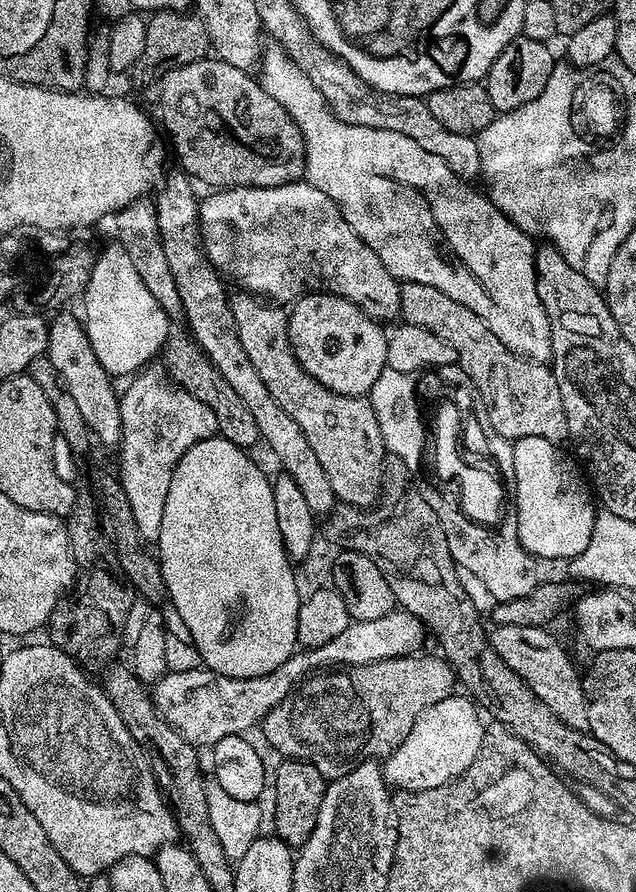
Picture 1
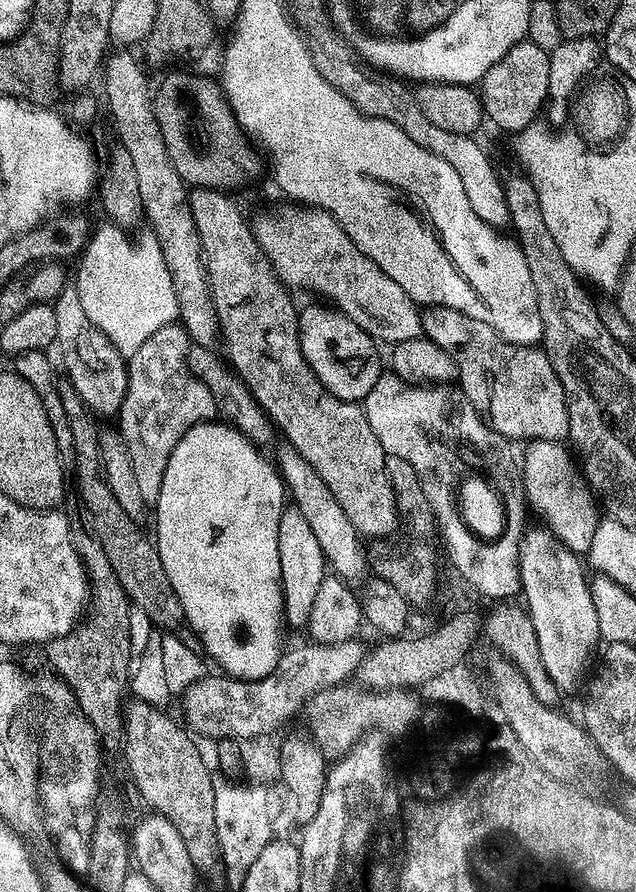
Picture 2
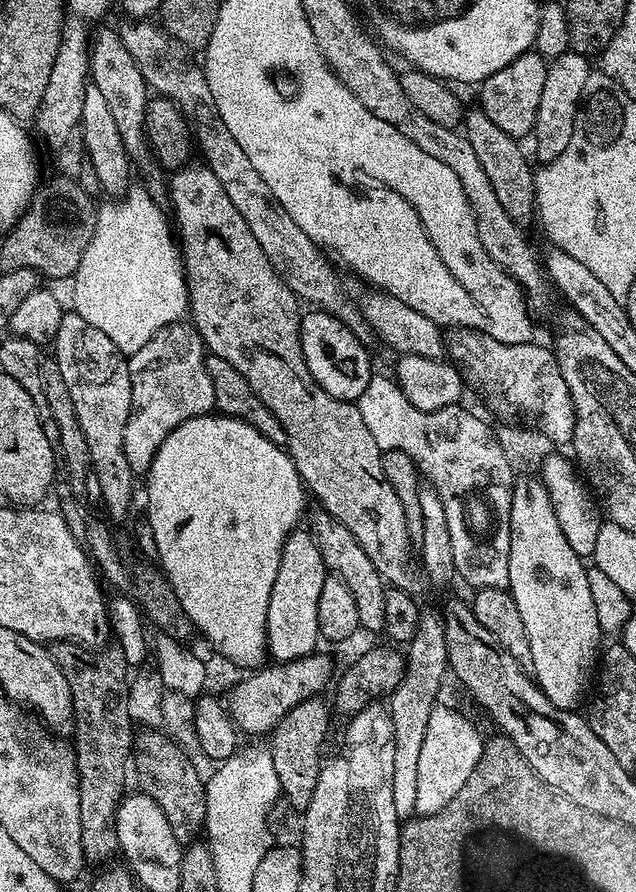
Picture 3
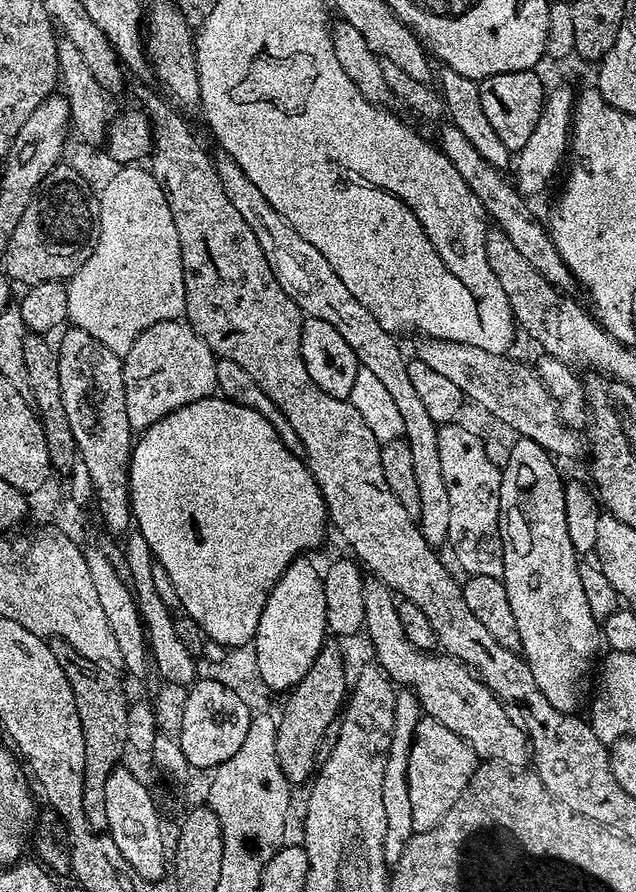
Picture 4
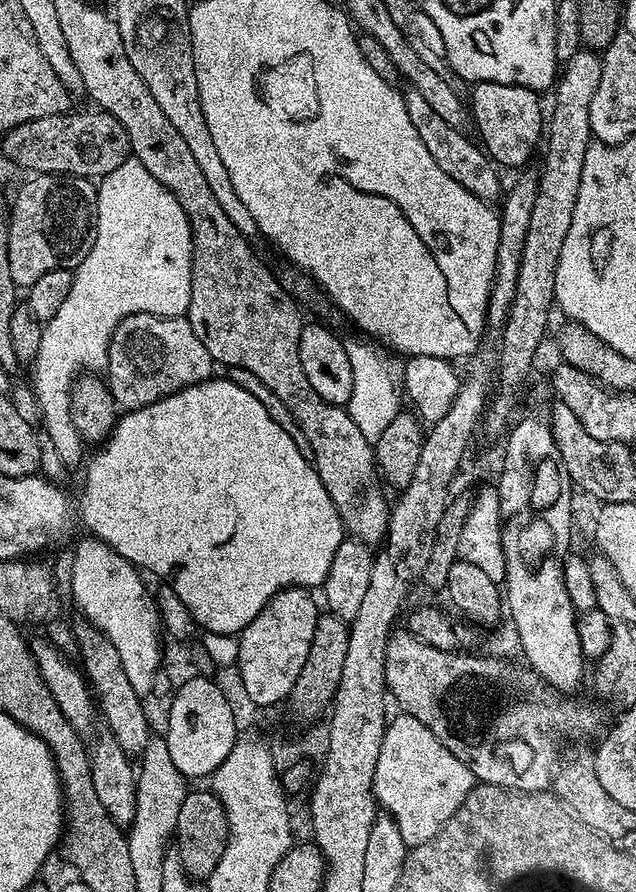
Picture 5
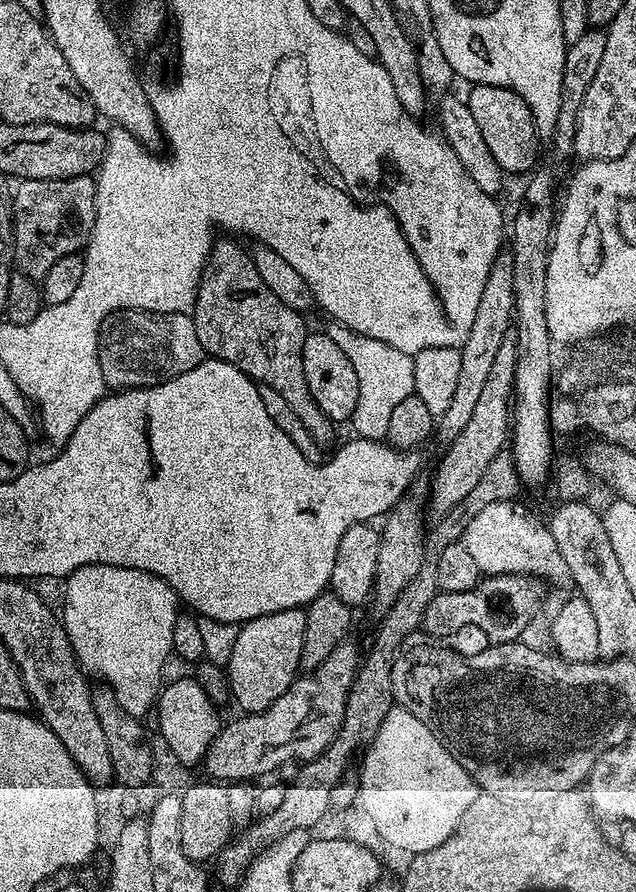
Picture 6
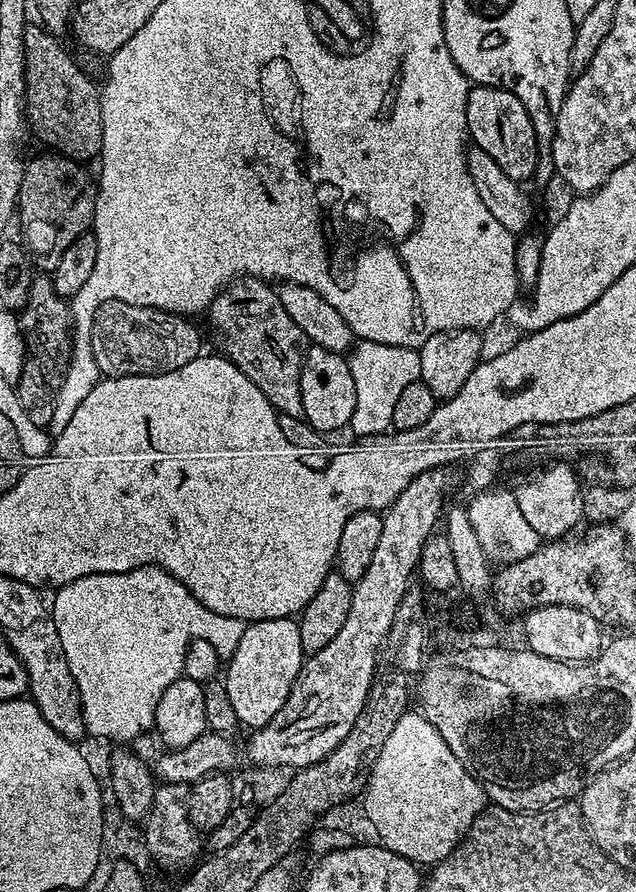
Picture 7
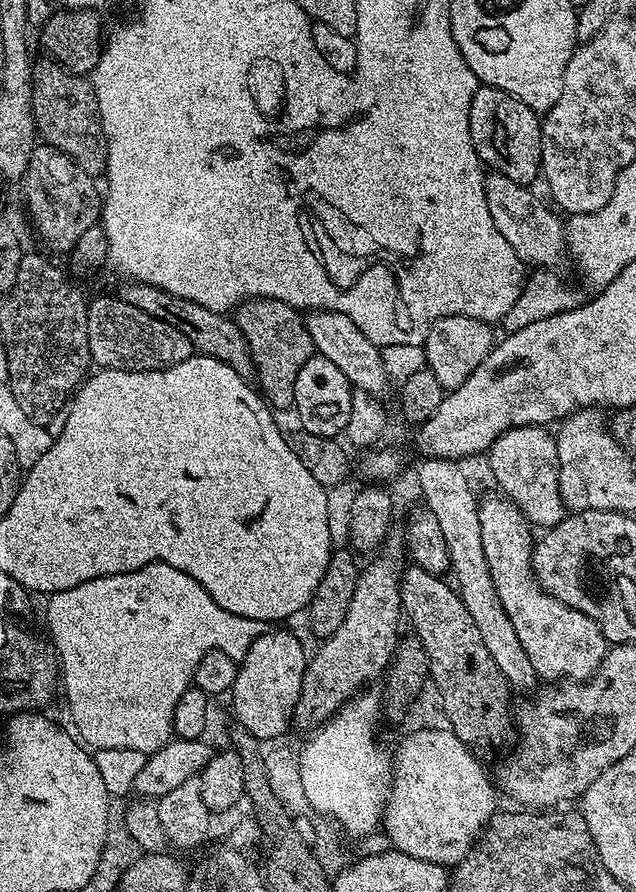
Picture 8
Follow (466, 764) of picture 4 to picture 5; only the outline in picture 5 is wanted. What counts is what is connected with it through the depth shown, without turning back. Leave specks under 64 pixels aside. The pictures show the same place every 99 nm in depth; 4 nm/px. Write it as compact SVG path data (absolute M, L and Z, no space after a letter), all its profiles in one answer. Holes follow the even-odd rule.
M397 713L396 718L392 719L385 725L382 748L379 750L378 764L375 766L374 774L374 788L373 792L376 795L377 803L390 815L402 832L403 841L408 844L409 847L416 847L421 845L422 842L428 842L430 838L437 835L440 832L442 826L457 812L458 806L467 798L469 791L472 787L475 787L476 779L471 770L464 763L458 761L458 758L454 757L454 754L450 753L450 750L446 749L446 746L442 746L442 742L438 741L438 738L434 734L430 733L430 730L423 726L422 722L419 722L418 718L414 718L413 715L406 715L404 713Z

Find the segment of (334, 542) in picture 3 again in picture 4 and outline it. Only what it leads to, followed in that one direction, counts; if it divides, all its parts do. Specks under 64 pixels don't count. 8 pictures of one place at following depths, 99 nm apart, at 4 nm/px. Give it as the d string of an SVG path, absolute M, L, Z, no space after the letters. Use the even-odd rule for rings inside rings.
M371 574L364 578L362 606L366 610L363 631L368 632L368 640L376 651L375 663L393 685L416 695L423 715L432 716L446 726L446 729L452 730L458 738L464 739L481 761L506 764L517 770L529 763L528 737L522 729L514 726L514 722L510 722L496 695L472 669L454 657L433 654L414 646L414 642L406 638L402 624L398 622L397 601L392 589Z

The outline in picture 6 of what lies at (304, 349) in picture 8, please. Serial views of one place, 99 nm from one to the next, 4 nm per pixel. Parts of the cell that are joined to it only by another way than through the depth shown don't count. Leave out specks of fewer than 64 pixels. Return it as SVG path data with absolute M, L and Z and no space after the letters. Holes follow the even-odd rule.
M217 239L212 245L212 252L208 255L208 261L204 267L204 273L200 279L198 286L198 294L196 295L196 305L193 306L190 313L194 322L194 330L198 330L198 342L202 342L205 353L213 361L223 362L225 364L233 364L236 371L243 372L247 379L255 382L257 385L265 384L274 390L278 390L278 394L282 394L282 398L286 398L286 406L290 406L290 410L294 410L294 414L298 414L298 418L302 418L302 426L306 426L306 430L310 430L310 434L322 446L328 446L332 440L333 421L328 419L326 414L322 414L322 410L318 410L318 402L314 402L314 398L310 394L310 386L306 386L306 374L302 370L302 346L304 345L304 337L306 335L306 327L304 328L305 317L299 312L295 312L290 306L286 306L286 302L282 302L276 295L269 290L266 282L262 282L262 277L259 276L258 270L254 266L251 255L247 251L244 252L232 240Z

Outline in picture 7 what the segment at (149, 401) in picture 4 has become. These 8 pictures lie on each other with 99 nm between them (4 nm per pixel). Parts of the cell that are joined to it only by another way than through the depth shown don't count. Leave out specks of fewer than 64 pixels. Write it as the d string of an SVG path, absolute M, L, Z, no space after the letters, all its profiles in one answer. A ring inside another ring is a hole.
M111 300L110 302L102 302L96 307L94 314L94 322L92 323L92 349L94 350L94 362L98 366L101 377L120 376L123 378L155 378L158 374L170 374L171 372L180 372L182 366L187 364L195 364L197 356L201 355L200 348L200 332L192 325L191 319L185 318L183 315L175 312L160 312L156 308L143 308L137 304L130 302L118 302Z

